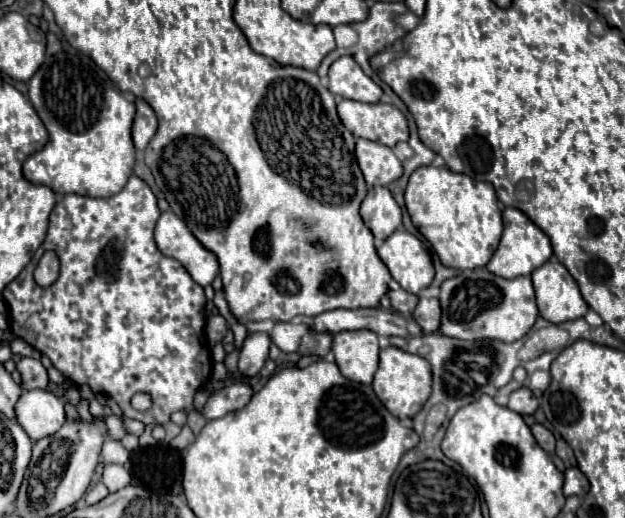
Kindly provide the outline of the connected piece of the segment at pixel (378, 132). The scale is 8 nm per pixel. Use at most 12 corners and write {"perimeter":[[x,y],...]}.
{"perimeter":[[342,100],[338,116],[356,138],[386,146],[408,140],[392,104]]}

